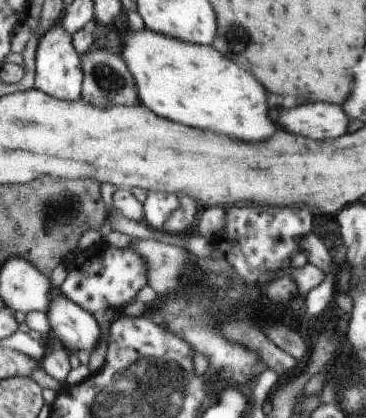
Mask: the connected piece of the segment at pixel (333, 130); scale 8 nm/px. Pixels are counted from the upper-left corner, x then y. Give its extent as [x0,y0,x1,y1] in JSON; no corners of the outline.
[281,103,349,139]

